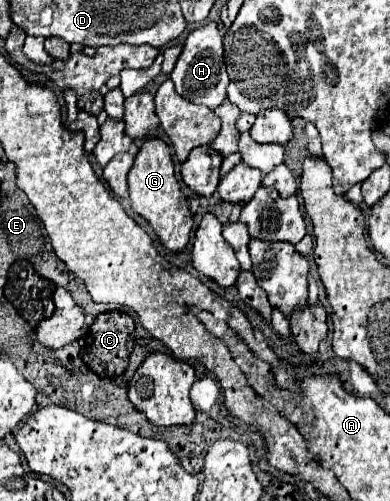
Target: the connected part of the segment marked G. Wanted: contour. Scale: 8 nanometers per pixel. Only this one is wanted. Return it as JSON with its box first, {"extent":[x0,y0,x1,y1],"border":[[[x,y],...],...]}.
{"extent":[129,137,193,251],"border":[[[159,137],[145,139],[135,157],[135,163],[129,171],[129,199],[133,211],[151,223],[153,231],[169,251],[181,251],[187,245],[193,229],[189,201],[177,183],[169,145]]]}

